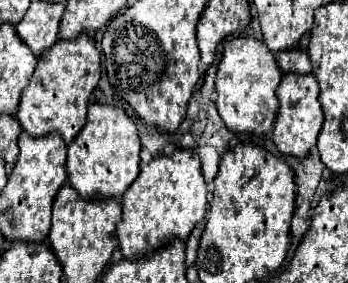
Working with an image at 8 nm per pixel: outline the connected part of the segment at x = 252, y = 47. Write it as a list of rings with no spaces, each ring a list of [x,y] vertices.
[[[233,38],[225,42],[223,58],[217,66],[215,90],[217,90],[217,110],[225,126],[233,132],[249,132],[259,136],[267,132],[275,122],[277,86],[281,82],[281,68],[275,60],[275,54],[255,38]]]

